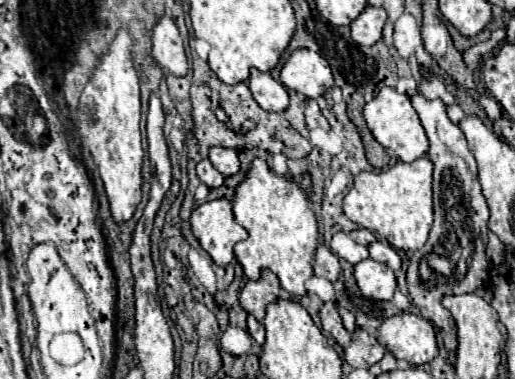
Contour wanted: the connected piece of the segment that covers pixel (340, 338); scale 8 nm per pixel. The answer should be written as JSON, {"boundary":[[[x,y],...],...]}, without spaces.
{"boundary":[[[335,301],[323,303],[323,307],[319,311],[319,317],[321,317],[323,331],[325,333],[331,333],[339,345],[347,347],[349,341],[351,341],[351,333],[347,333],[345,327],[343,327],[343,323],[341,323],[341,317],[337,313],[337,303]]]}

